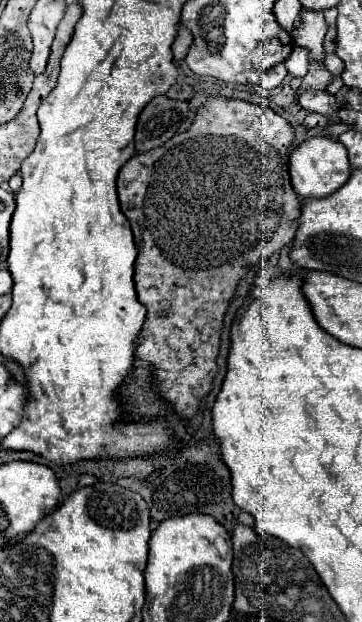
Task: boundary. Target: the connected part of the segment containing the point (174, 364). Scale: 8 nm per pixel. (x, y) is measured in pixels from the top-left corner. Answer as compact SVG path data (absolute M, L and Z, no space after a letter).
M210 98L196 114L194 124L190 126L190 130L186 130L180 136L170 138L162 148L154 148L150 152L142 152L136 154L132 160L128 160L124 164L124 168L118 174L118 196L120 196L120 208L124 212L124 216L128 218L132 232L134 232L134 242L138 248L138 258L134 264L134 282L136 282L136 294L138 300L148 308L148 316L146 322L140 330L140 336L136 340L136 348L134 348L134 356L150 362L152 366L152 376L154 376L154 392L172 406L172 410L182 418L182 420L190 420L198 410L200 410L200 402L202 398L206 398L212 390L212 382L218 374L218 352L220 352L220 330L222 330L222 322L224 322L224 314L230 306L230 300L238 288L238 282L242 280L242 276L246 276L250 272L250 268L264 256L278 252L280 248L284 248L296 234L298 228L298 218L300 218L300 200L292 188L290 182L290 152L294 148L294 130L292 126L278 116L274 110L260 106L260 104L250 104L250 102L242 102L242 100L230 100L230 98Z

